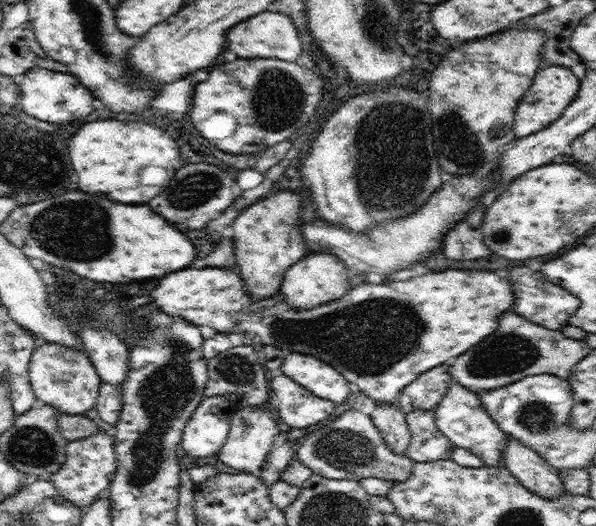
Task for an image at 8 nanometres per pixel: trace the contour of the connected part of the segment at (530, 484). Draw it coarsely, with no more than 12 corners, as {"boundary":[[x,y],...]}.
{"boundary":[[512,435],[504,465],[545,499],[566,493],[559,470]]}

